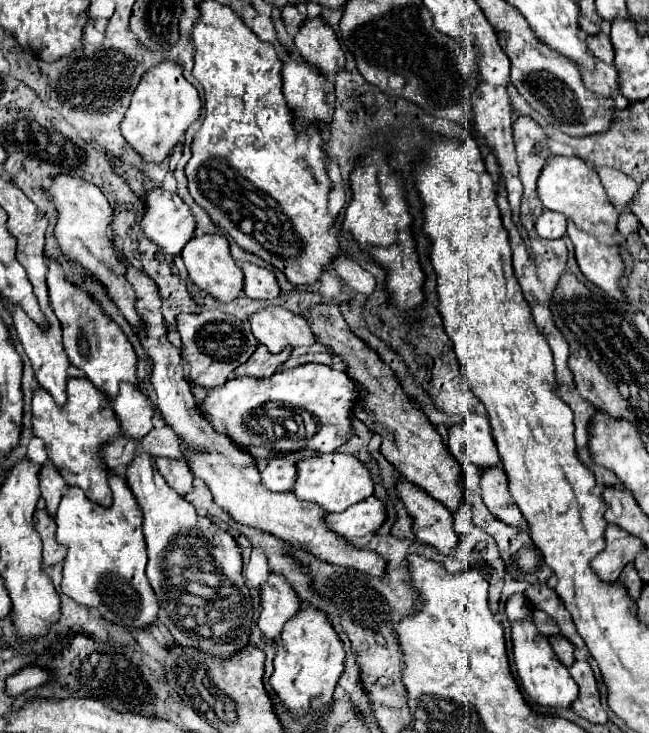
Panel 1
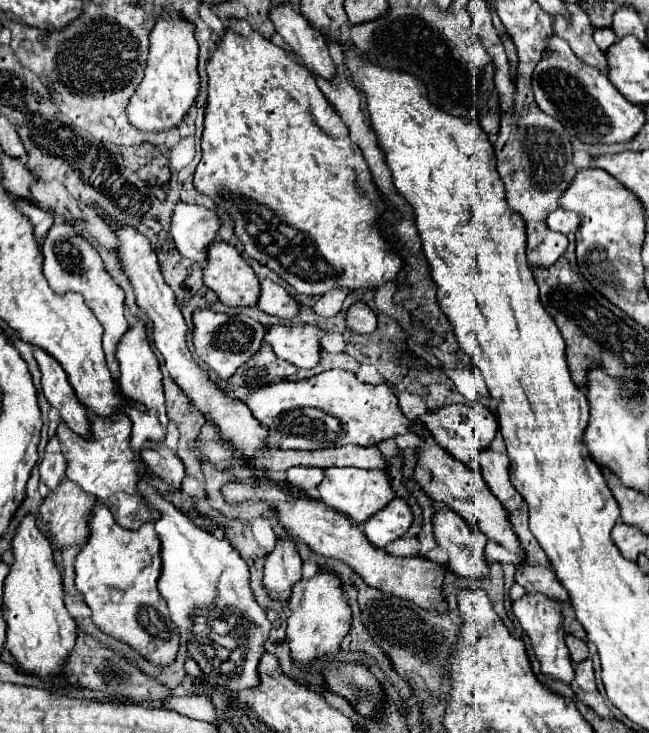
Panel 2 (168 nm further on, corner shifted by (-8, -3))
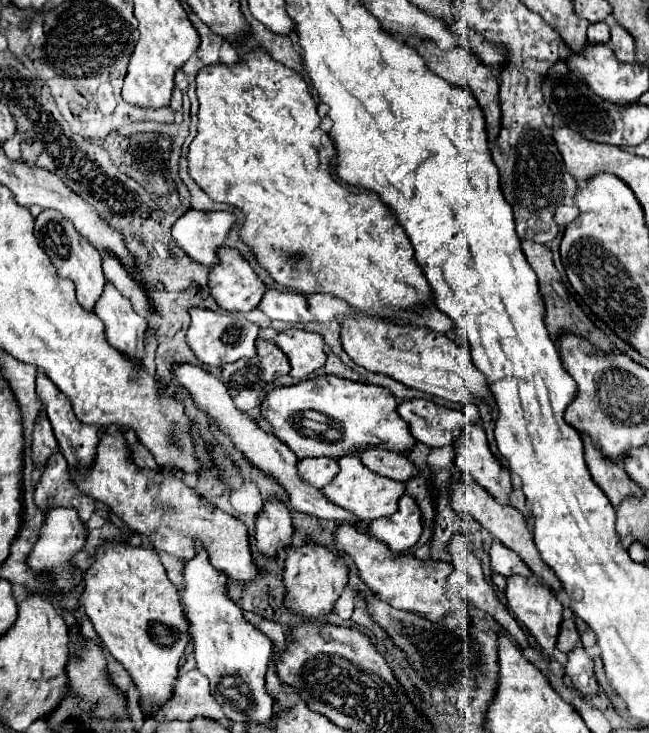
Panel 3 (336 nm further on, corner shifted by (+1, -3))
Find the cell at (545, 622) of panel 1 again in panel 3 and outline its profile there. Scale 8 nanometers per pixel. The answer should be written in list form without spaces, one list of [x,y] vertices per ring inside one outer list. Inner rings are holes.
[[[576,619],[576,627],[578,627],[578,631],[580,631],[582,645],[584,645],[586,649],[594,647],[594,645],[596,645],[596,635],[594,635],[594,631],[592,631],[592,629],[582,621],[582,619]]]

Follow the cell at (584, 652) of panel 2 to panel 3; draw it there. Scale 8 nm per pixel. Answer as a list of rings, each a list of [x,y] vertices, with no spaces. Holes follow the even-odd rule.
[[[568,617],[568,619],[564,619],[562,625],[560,625],[556,649],[558,649],[558,651],[564,651],[564,653],[570,653],[570,651],[576,649],[578,645],[580,645],[580,635],[578,635],[574,617]]]

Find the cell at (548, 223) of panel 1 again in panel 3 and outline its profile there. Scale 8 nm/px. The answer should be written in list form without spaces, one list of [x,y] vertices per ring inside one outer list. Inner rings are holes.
[[[560,205],[558,209],[556,209],[556,223],[558,225],[568,225],[570,221],[574,221],[576,217],[580,215],[580,209],[576,207],[576,205]]]

